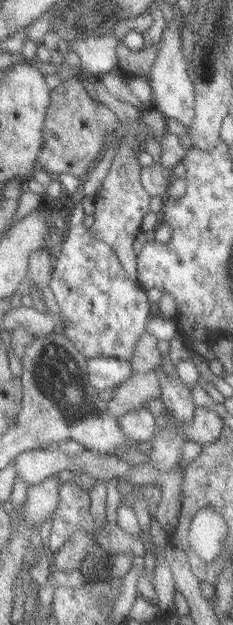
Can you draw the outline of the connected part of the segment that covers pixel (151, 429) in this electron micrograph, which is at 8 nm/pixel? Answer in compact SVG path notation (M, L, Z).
M142 407L127 411L117 420L125 439L133 445L149 441L157 431L152 414Z

